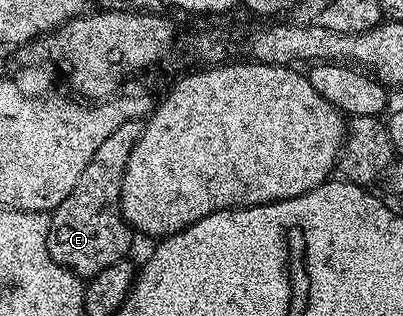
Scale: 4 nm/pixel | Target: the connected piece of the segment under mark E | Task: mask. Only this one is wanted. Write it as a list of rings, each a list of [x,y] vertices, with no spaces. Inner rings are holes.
[[[138,119],[126,121],[119,129],[114,129],[98,153],[82,169],[82,177],[78,177],[78,185],[51,212],[52,224],[48,230],[48,248],[60,265],[67,271],[73,271],[81,279],[87,281],[92,276],[102,273],[106,265],[114,265],[120,259],[129,258],[128,250],[132,247],[134,232],[124,221],[124,214],[120,208],[120,194],[122,193],[122,179],[126,173],[126,161],[130,161],[130,153],[144,132],[144,123]]]

